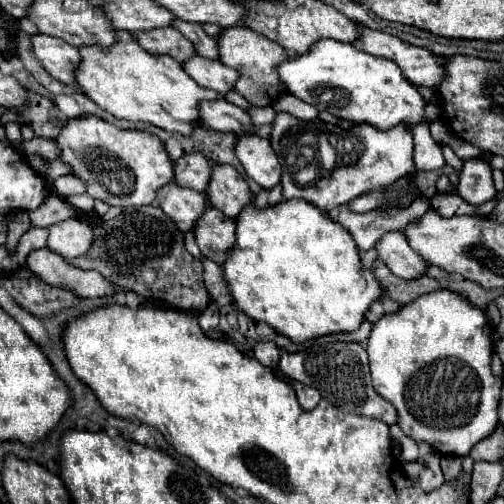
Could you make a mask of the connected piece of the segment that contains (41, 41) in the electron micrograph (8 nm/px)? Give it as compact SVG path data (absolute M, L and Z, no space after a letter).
M32 34L30 42L36 60L42 64L42 68L48 74L64 84L74 86L74 70L80 62L78 48L70 46L60 38L46 36L46 34Z

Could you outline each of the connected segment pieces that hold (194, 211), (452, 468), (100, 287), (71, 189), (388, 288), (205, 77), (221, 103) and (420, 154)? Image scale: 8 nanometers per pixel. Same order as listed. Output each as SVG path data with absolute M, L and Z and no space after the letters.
M170 182L156 192L156 202L164 210L164 214L182 232L186 232L186 230L192 230L194 222L202 216L206 208L206 194L200 194Z
M442 456L440 466L442 466L444 480L454 482L454 480L460 476L460 472L462 472L462 468L460 468L460 460L462 460L460 456Z
M48 248L32 250L30 258L26 260L26 266L30 268L32 274L44 278L46 284L62 286L78 296L100 298L100 296L110 296L114 292L112 284L104 280L98 272L76 268L68 264L60 254L54 254Z
M72 174L60 176L52 186L62 198L68 198L72 194L84 194L84 182L80 178L74 178Z
M380 260L374 262L372 272L378 278L384 296L388 296L388 298L392 298L392 300L396 300L400 304L408 304L408 302L416 300L418 296L440 288L438 282L434 282L428 276L424 276L424 278L412 278L412 280L402 280L398 276L394 276Z
M190 58L190 62L182 62L182 68L190 78L194 78L200 86L216 90L220 96L232 90L234 82L238 80L238 72L224 66L220 60L210 60L210 58Z
M224 98L200 102L198 112L200 112L200 126L218 132L238 132L238 134L246 134L252 130L252 122L246 110L226 102Z
M418 122L412 126L414 132L414 164L418 170L440 170L444 168L444 156L440 146L430 134L430 124L428 122Z

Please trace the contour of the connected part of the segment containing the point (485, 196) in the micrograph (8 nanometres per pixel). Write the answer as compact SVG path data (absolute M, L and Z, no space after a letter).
M482 158L466 160L460 172L458 194L474 206L482 206L484 202L490 202L496 194L492 180L492 166Z

